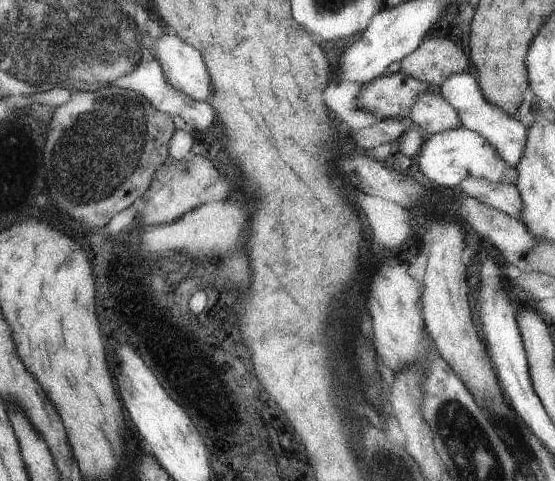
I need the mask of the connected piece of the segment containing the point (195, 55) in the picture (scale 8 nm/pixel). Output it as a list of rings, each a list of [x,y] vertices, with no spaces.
[[[169,29],[149,42],[157,54],[157,60],[166,79],[177,89],[196,101],[208,102],[215,94],[209,86],[209,74],[205,70],[201,52],[189,46]]]

